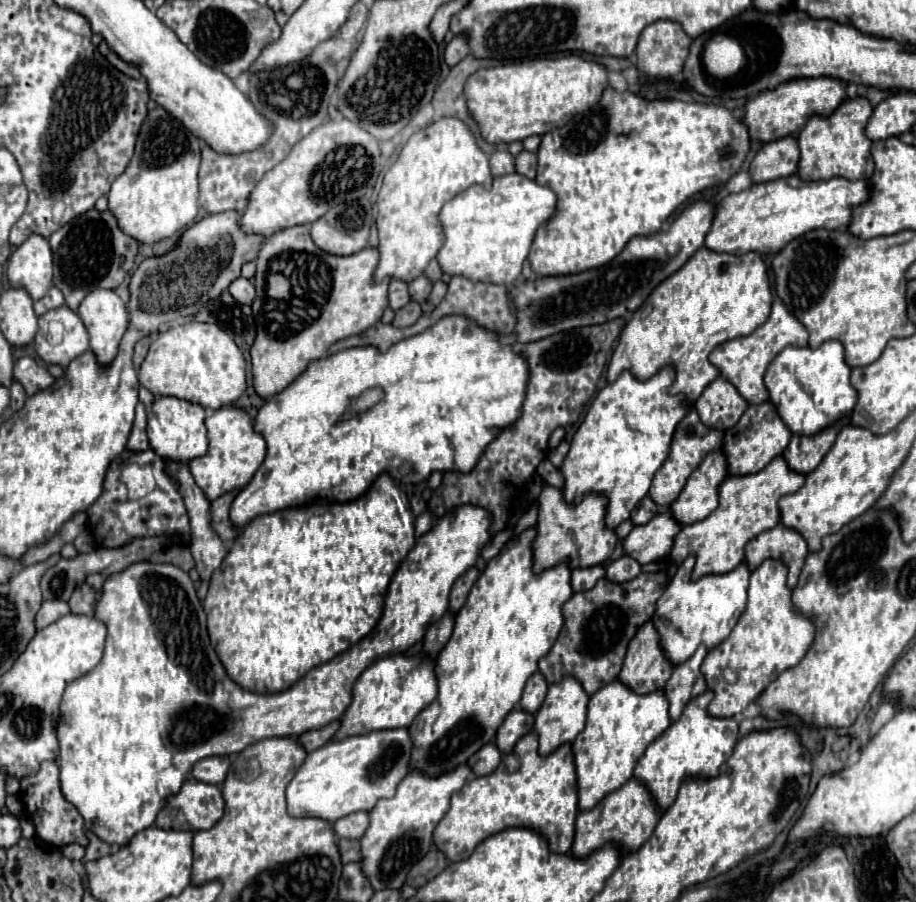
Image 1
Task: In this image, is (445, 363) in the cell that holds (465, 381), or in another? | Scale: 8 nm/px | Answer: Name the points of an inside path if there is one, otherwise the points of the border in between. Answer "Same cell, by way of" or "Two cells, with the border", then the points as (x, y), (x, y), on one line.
Same cell, by way of (448, 381)

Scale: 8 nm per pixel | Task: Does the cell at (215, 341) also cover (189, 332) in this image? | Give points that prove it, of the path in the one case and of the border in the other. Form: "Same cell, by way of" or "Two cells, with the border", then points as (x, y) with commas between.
Same cell, by way of (202, 338)

